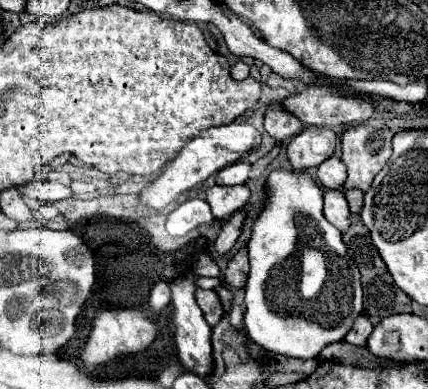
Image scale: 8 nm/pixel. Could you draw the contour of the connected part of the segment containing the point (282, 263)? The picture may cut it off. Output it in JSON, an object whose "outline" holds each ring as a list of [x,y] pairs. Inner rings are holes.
{"outline":[[[273,170],[267,180],[267,206],[259,214],[259,218],[253,224],[253,234],[247,244],[249,250],[249,264],[251,272],[245,284],[245,330],[251,340],[255,340],[259,346],[267,348],[269,352],[291,356],[291,358],[317,358],[319,352],[333,342],[341,342],[345,334],[351,330],[353,320],[363,312],[363,288],[361,288],[361,274],[355,268],[355,264],[347,258],[347,248],[341,240],[341,232],[329,224],[323,216],[323,190],[317,186],[315,180],[309,178],[307,172],[289,172],[289,170]]]}

